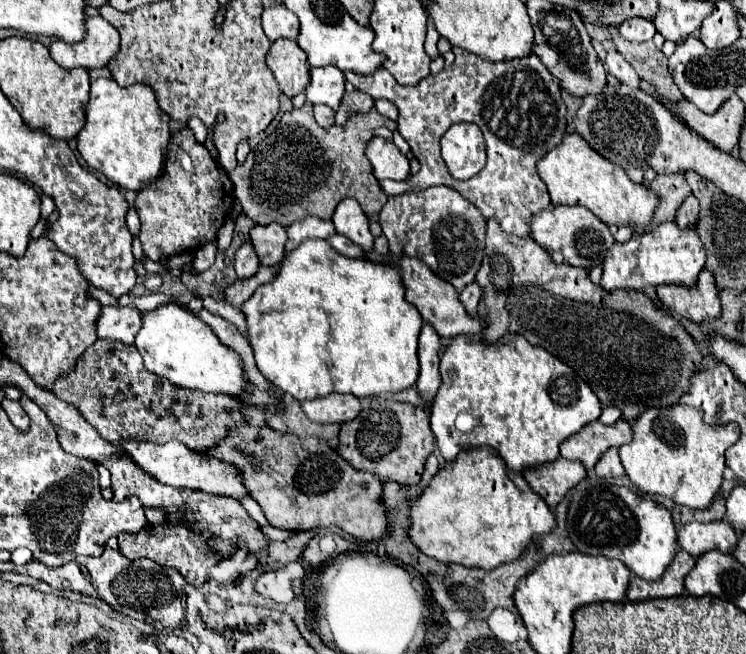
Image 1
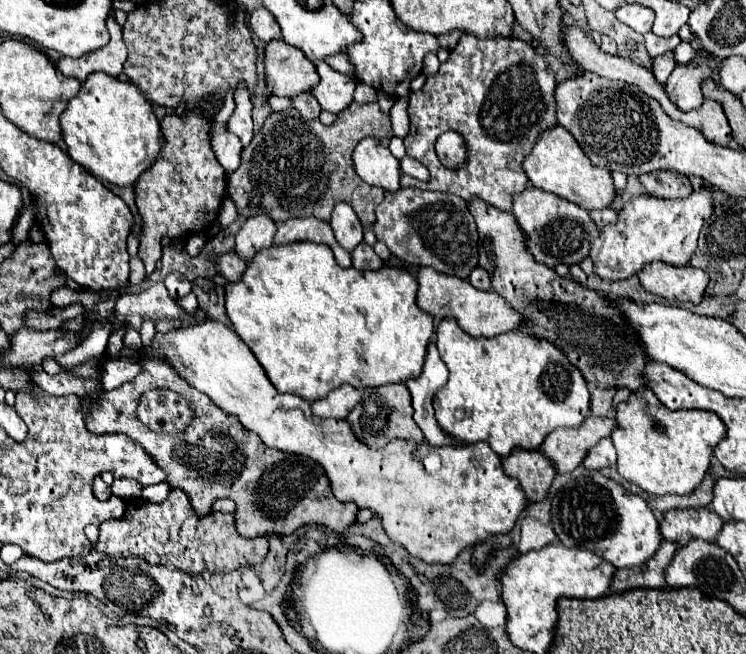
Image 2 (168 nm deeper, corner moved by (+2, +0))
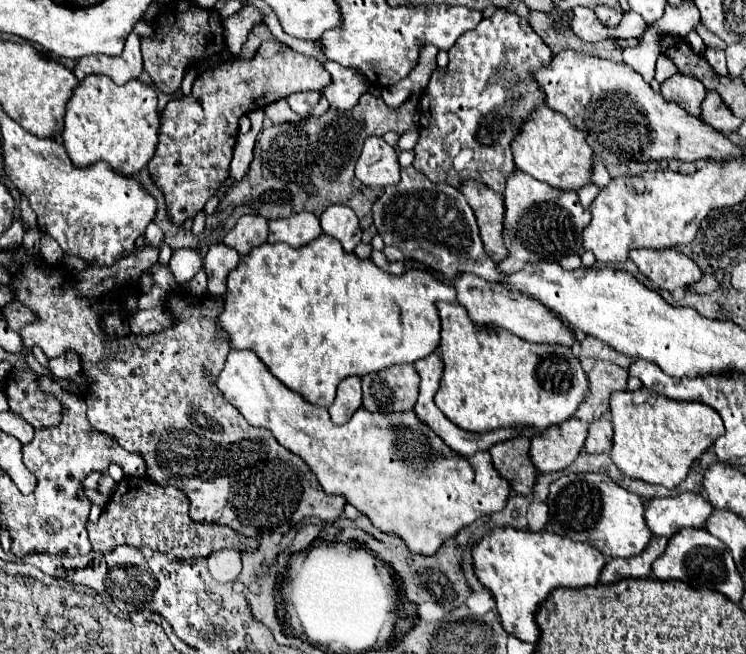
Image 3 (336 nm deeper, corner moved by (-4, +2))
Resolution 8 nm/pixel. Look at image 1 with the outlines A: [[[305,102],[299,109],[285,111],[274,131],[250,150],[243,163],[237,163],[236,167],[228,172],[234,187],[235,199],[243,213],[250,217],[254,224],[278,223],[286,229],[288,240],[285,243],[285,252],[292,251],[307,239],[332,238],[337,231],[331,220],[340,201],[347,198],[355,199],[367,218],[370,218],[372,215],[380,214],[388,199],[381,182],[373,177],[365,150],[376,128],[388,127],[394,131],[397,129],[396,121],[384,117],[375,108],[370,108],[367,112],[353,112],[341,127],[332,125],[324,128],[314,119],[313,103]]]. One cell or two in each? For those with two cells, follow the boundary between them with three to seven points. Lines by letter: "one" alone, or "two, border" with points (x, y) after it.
A: two, border (330, 220), (308, 215), (284, 227)

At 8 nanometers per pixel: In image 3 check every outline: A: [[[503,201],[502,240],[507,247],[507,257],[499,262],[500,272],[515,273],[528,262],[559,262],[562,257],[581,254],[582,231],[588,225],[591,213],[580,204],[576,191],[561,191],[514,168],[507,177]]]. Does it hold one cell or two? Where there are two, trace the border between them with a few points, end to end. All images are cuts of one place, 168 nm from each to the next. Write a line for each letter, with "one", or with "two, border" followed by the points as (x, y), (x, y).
A: one

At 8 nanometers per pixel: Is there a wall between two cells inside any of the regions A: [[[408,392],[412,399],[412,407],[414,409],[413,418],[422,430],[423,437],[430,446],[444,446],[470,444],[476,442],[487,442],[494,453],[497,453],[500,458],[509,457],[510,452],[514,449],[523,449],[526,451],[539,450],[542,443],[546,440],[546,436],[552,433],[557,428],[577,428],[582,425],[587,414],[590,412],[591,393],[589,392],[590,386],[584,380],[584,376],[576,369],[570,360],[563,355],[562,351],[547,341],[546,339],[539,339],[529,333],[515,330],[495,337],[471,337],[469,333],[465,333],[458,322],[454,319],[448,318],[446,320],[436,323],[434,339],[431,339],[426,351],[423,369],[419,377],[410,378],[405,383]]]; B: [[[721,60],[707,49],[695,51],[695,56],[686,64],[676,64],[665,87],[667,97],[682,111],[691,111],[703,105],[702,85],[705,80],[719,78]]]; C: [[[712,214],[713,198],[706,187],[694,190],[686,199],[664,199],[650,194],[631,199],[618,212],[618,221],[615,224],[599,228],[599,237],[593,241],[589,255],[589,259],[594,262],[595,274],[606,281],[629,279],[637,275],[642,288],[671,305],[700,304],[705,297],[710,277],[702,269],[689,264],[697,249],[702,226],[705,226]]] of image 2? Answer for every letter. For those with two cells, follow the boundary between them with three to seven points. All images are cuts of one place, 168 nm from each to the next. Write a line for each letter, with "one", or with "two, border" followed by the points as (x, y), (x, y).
A: two, border (434, 339), (448, 376), (445, 385), (432, 397), (432, 409), (437, 424), (455, 443)
B: one
C: two, border (688, 264), (668, 264), (661, 260), (653, 260), (646, 264), (637, 273), (637, 276)

